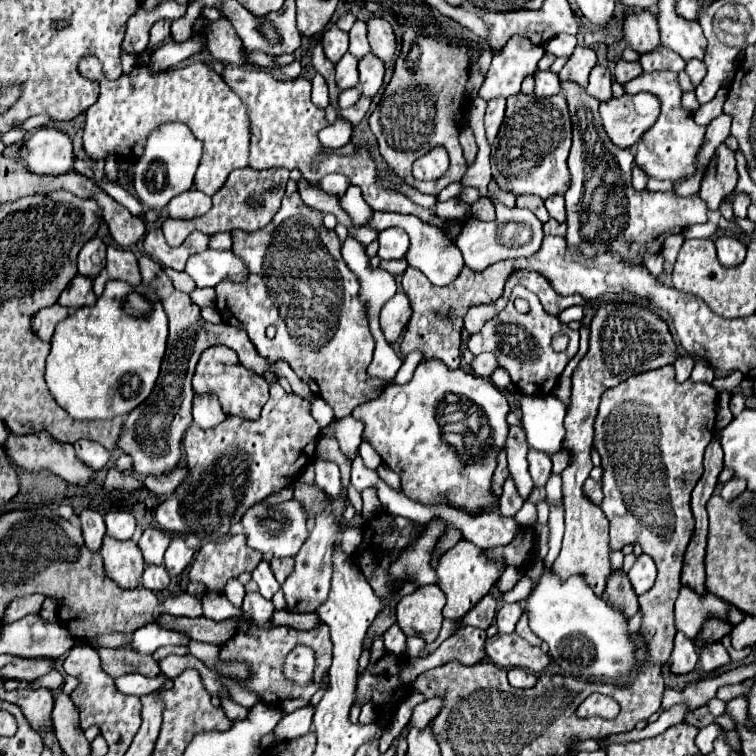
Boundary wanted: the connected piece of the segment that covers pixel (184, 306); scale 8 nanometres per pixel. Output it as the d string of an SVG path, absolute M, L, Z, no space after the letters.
M148 256L140 258L140 270L142 270L142 284L154 288L154 292L158 292L158 298L162 300L162 306L168 314L168 346L166 346L166 356L162 360L162 372L158 378L158 384L154 388L154 392L146 398L144 404L140 404L138 408L134 408L134 412L130 412L128 416L124 416L124 428L118 440L118 448L126 450L126 454L132 456L134 460L134 472L140 476L164 476L172 470L176 470L180 458L182 458L182 436L186 432L186 428L192 422L192 374L194 374L194 366L200 358L200 354L212 346L212 344L224 344L228 348L232 348L242 366L246 366L248 370L256 372L256 374L264 374L270 370L276 370L280 376L284 376L290 386L292 392L302 396L304 400L310 400L310 396L314 396L306 384L302 384L302 380L298 380L296 372L290 368L290 364L286 364L284 360L278 362L270 362L266 358L260 358L258 352L254 352L254 346L250 344L250 338L246 332L242 332L240 328L232 328L228 324L210 324L200 316L200 308L190 300L188 294L180 292L174 288L172 280L166 276L164 268L150 260Z

